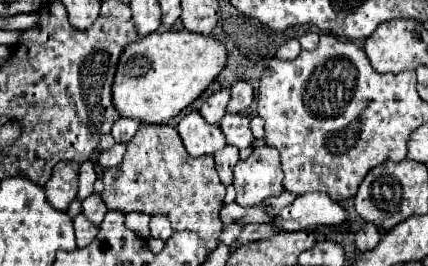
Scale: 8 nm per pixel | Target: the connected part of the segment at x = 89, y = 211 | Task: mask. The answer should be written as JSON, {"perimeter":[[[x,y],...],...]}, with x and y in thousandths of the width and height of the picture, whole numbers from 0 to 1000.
{"perimeter":[[[210,729],[206,744],[192,752],[192,805],[220,835],[220,842],[234,842],[243,827],[243,805],[248,805],[248,774],[238,759],[238,744],[229,729]]]}

